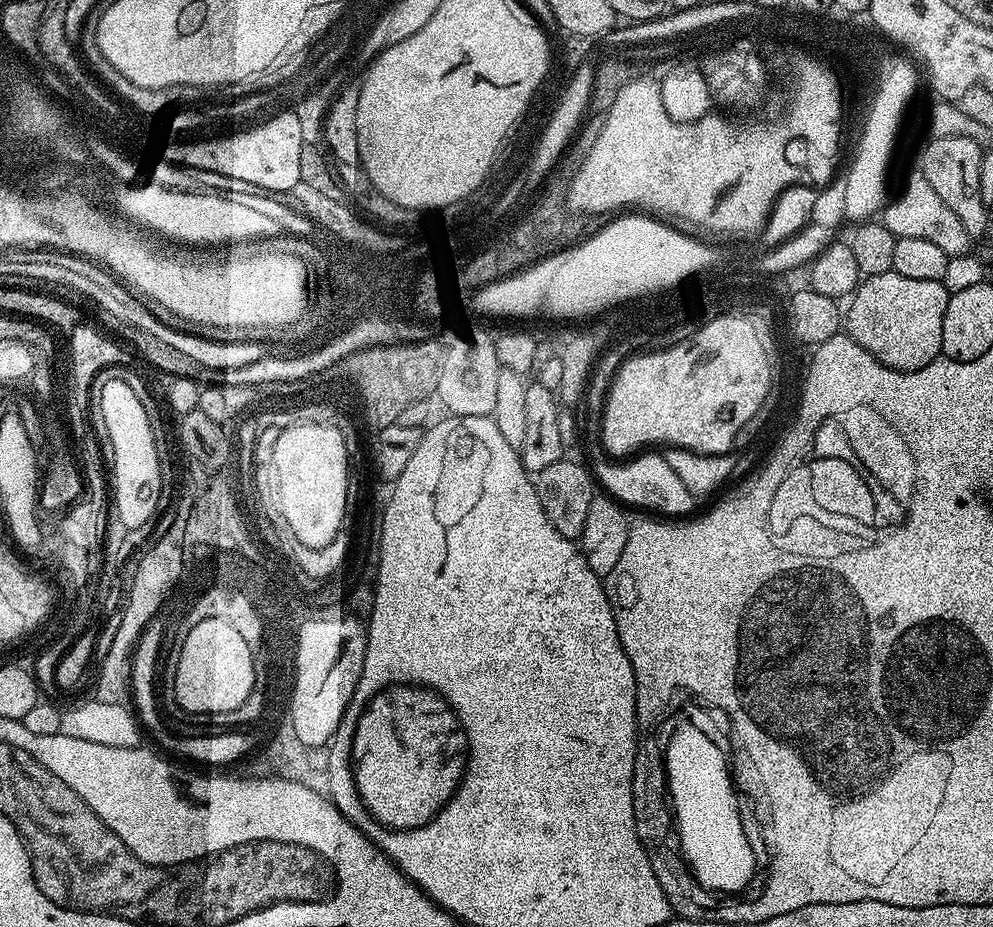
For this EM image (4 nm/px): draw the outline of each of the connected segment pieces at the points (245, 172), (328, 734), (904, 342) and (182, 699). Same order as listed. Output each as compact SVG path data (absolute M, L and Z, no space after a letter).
M280 116L280 119L268 123L268 128L260 128L260 132L248 132L248 136L236 136L236 140L223 140L220 136L220 144L203 144L200 139L192 144L179 142L169 147L166 153L168 153L167 159L174 165L216 171L218 174L229 175L230 178L238 178L239 181L254 182L265 193L279 194L301 183L299 171L304 147L306 143L297 120L293 119L293 116Z
M352 614L346 615L345 623L310 623L304 627L304 636L300 636L300 684L296 684L296 732L308 741L308 749L325 747L338 730L364 669L367 645L365 625Z
M897 272L869 276L846 308L846 332L889 368L913 372L941 355L942 322L950 293L938 280L906 278Z
M207 620L188 629L175 657L174 668L175 664L176 698L188 712L210 715L236 710L246 702L255 684L254 662L246 638L242 638L230 622Z

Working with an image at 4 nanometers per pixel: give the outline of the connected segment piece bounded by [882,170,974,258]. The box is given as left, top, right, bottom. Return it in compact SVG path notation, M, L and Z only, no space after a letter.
M918 170L904 184L904 189L897 194L896 200L889 199L882 209L882 222L898 238L926 238L926 242L934 242L950 258L967 256L973 237L969 236L966 226L962 226L962 218L942 202L938 190L926 182L926 178Z

